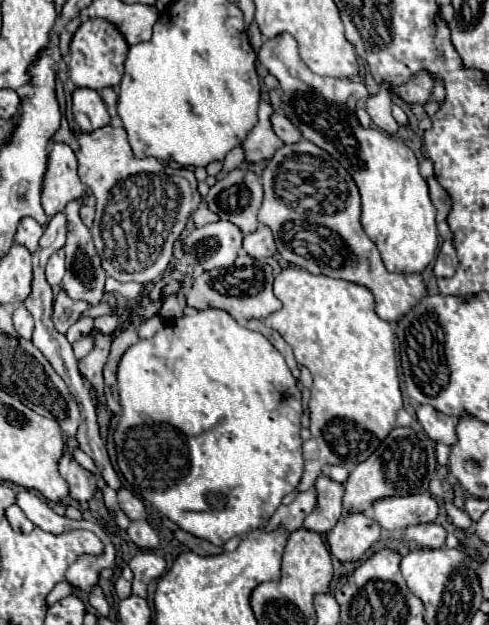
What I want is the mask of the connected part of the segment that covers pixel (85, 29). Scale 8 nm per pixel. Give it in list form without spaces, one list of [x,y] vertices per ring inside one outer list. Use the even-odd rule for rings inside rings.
[[[89,18],[79,26],[77,34],[71,40],[69,78],[77,88],[101,90],[107,86],[117,86],[123,78],[123,64],[127,50],[129,44],[125,42],[125,38],[121,38],[121,34],[117,34],[115,26],[109,26],[109,22],[101,22],[99,18]]]

